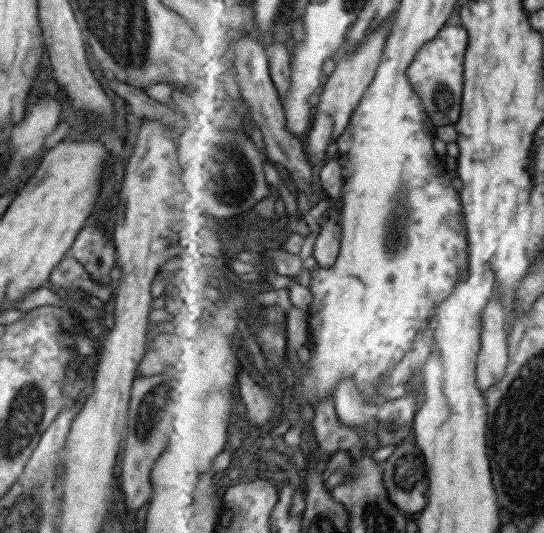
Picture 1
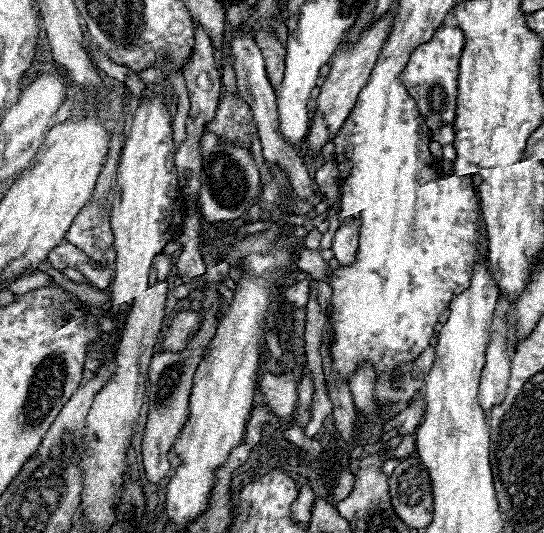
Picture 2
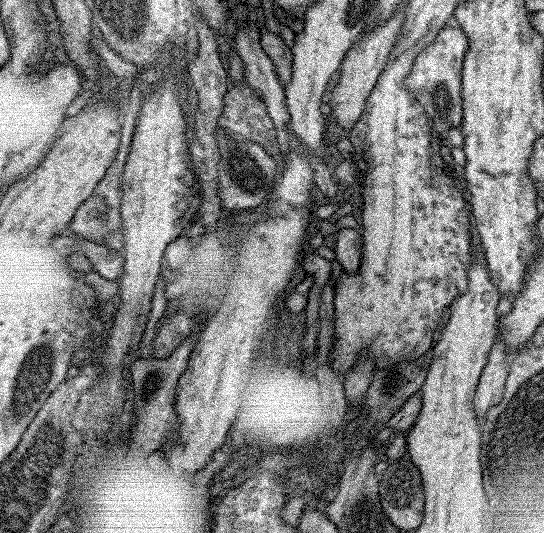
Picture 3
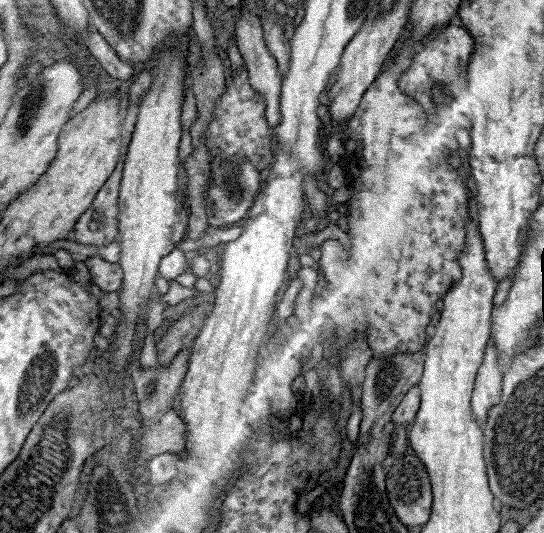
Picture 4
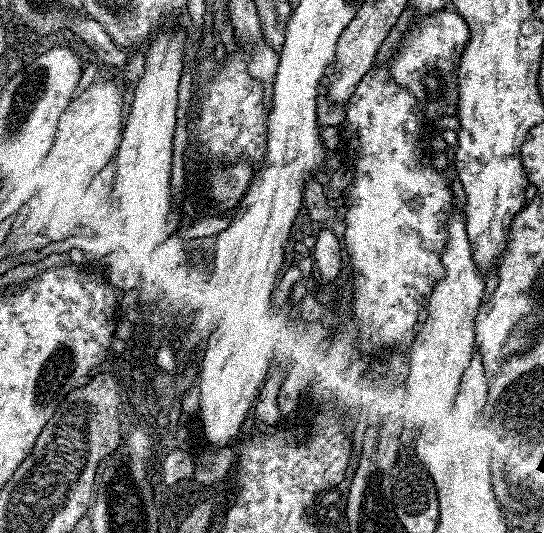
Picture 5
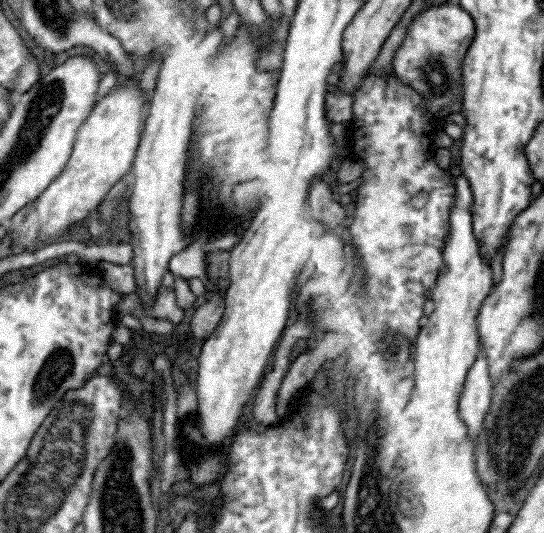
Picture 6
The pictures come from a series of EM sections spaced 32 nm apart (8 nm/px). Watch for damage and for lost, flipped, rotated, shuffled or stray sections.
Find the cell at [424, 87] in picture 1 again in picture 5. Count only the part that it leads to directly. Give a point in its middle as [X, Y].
[427, 65]

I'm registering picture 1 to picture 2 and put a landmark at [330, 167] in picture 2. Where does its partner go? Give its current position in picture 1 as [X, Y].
[334, 165]

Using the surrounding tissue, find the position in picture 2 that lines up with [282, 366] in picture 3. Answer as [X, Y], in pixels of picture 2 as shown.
[290, 359]

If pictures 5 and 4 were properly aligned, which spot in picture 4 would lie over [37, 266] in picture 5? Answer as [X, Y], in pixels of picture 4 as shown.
[22, 267]

